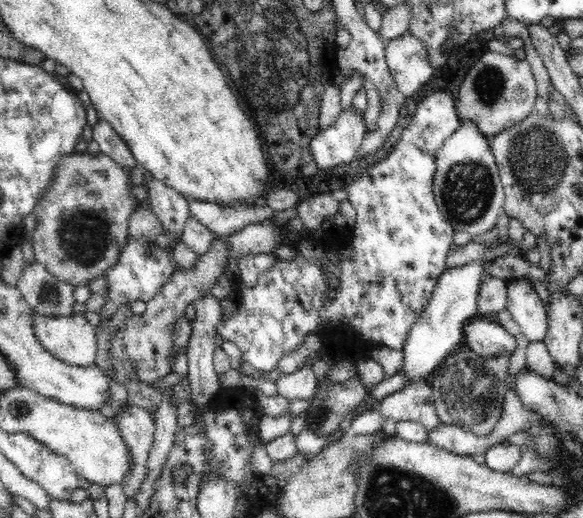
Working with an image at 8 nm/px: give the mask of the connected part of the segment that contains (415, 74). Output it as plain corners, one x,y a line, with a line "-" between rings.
409,31
388,42
386,63
397,89
406,98
415,94
433,76
434,68
429,65
423,40
413,37

